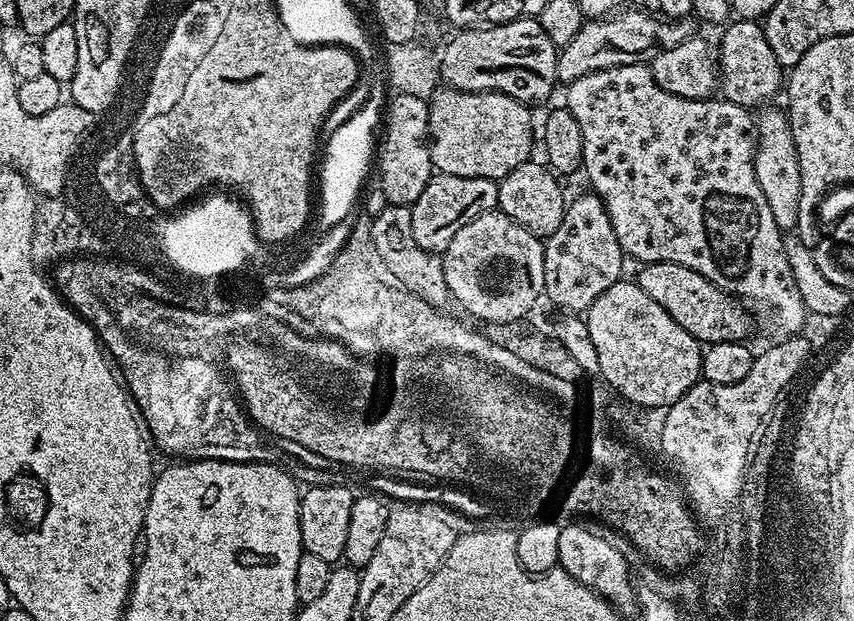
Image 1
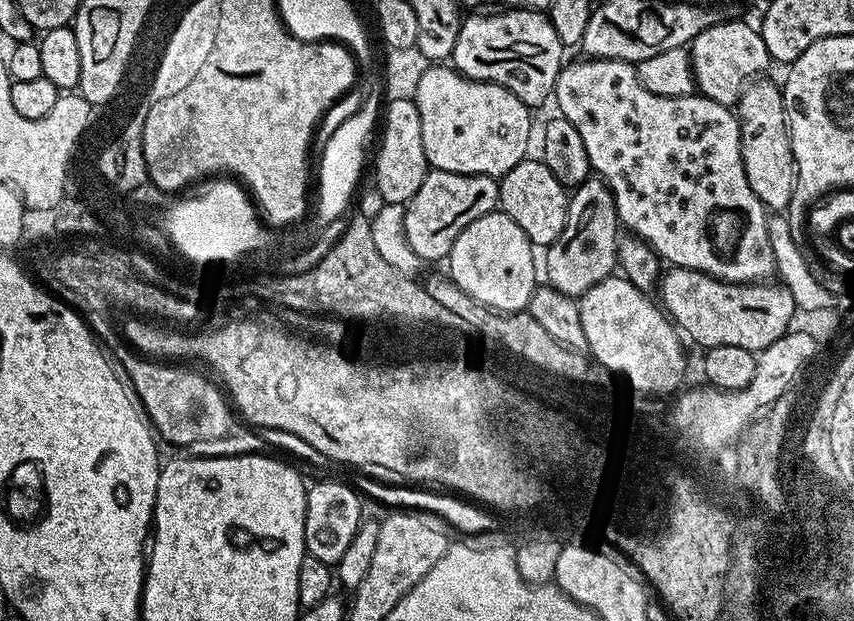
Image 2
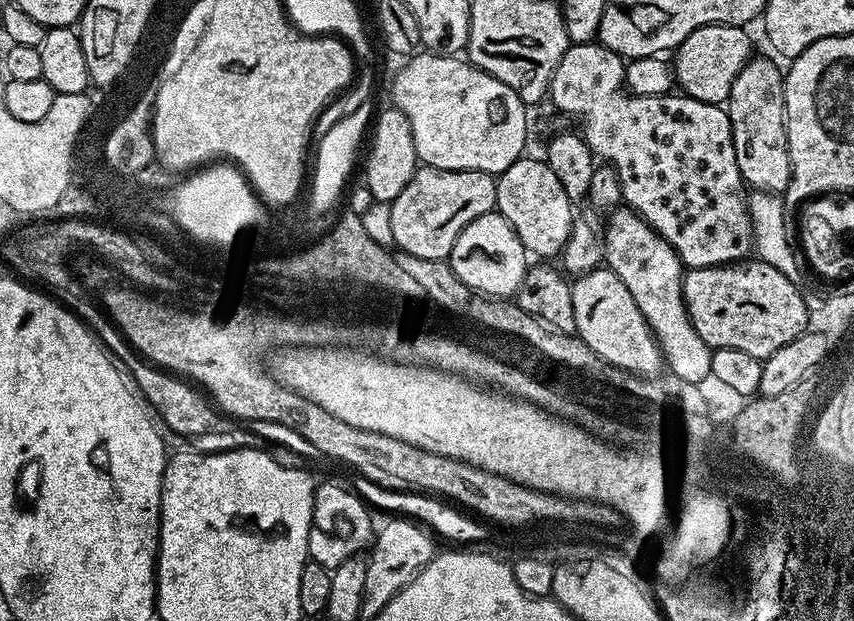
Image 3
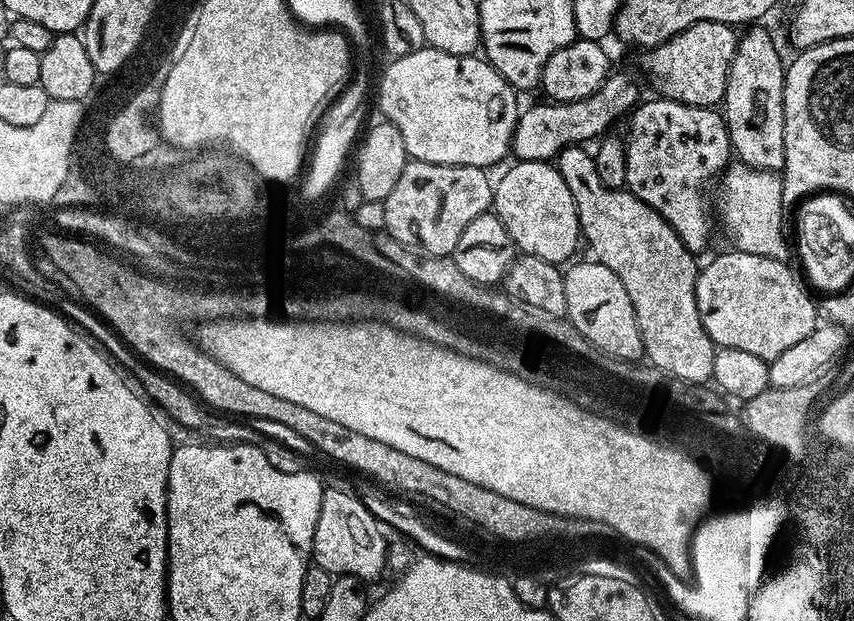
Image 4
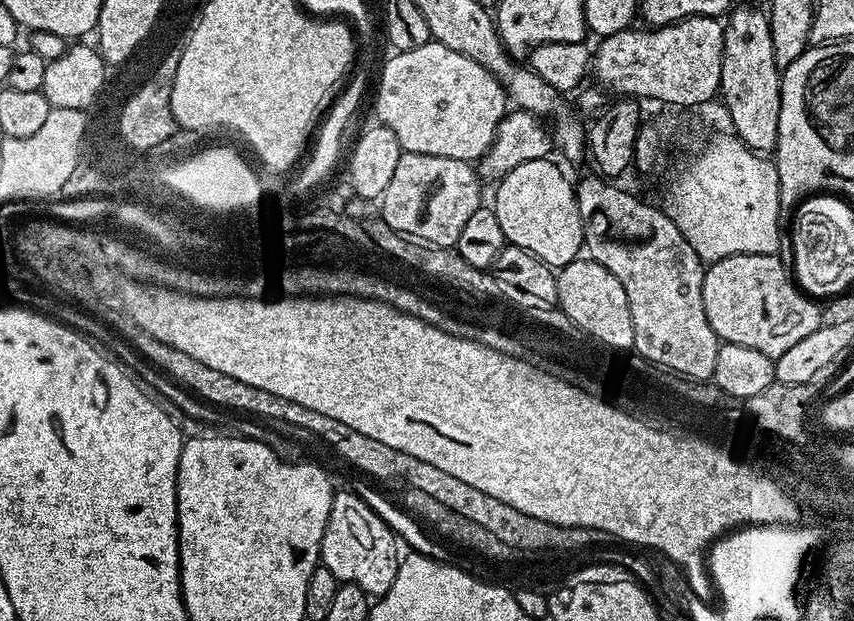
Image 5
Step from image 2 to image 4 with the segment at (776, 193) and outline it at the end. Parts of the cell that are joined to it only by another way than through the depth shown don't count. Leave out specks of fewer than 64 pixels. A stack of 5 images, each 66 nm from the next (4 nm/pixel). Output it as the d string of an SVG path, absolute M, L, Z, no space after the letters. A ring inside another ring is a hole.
M748 26L739 33L734 58L730 62L730 74L726 78L722 115L725 124L728 125L728 137L732 143L735 159L751 168L779 173L784 167L786 158L786 118L784 117L786 60L780 57L771 34L760 27L764 26Z

